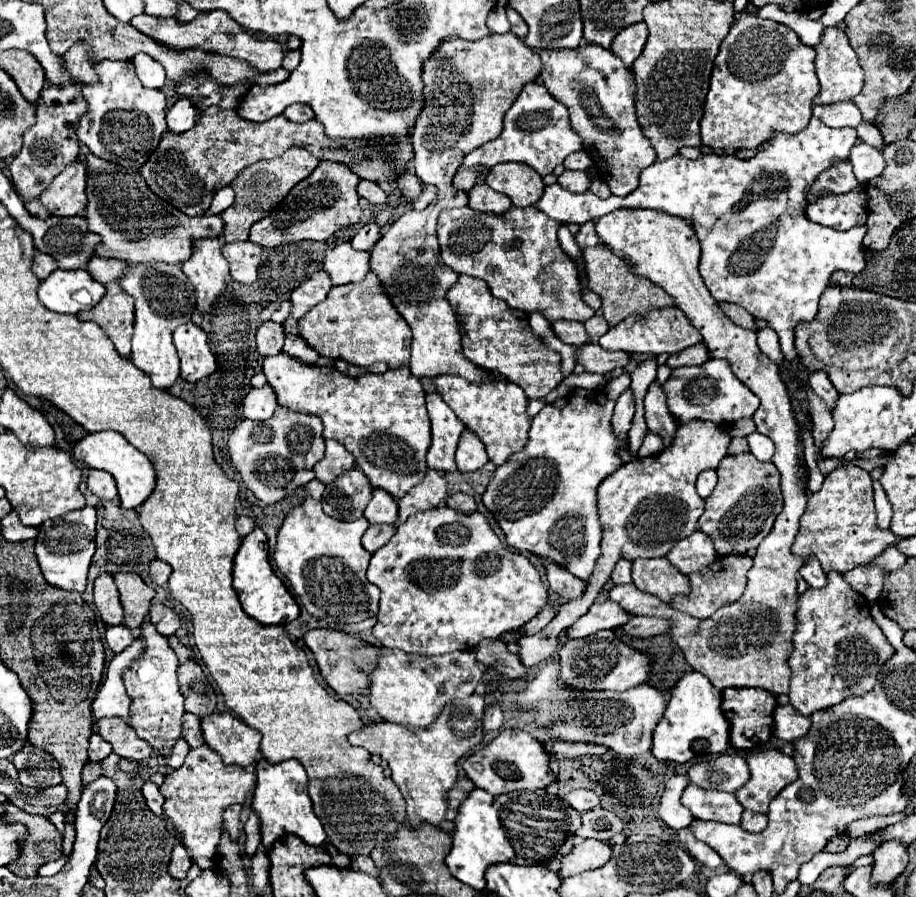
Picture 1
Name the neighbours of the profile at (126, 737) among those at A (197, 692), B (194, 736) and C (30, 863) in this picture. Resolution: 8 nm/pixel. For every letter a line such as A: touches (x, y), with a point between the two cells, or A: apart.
A: apart
B: apart
C: apart

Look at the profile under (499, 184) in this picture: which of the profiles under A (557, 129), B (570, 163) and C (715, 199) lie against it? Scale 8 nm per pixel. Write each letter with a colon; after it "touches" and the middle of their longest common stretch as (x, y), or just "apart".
A: touches (520, 162)
B: apart
C: touches (541, 196)

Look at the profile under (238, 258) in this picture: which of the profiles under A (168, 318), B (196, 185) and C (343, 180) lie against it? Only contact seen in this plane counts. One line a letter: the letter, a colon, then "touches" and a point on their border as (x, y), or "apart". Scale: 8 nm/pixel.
A: apart
B: apart
C: touches (255, 243)

